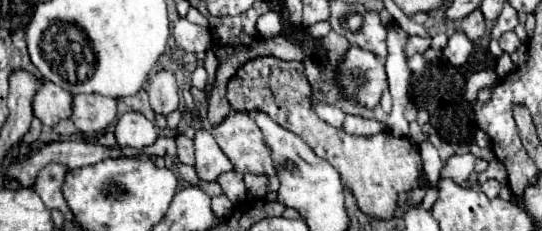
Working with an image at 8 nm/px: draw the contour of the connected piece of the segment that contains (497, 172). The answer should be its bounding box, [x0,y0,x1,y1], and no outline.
[479,159,507,185]

